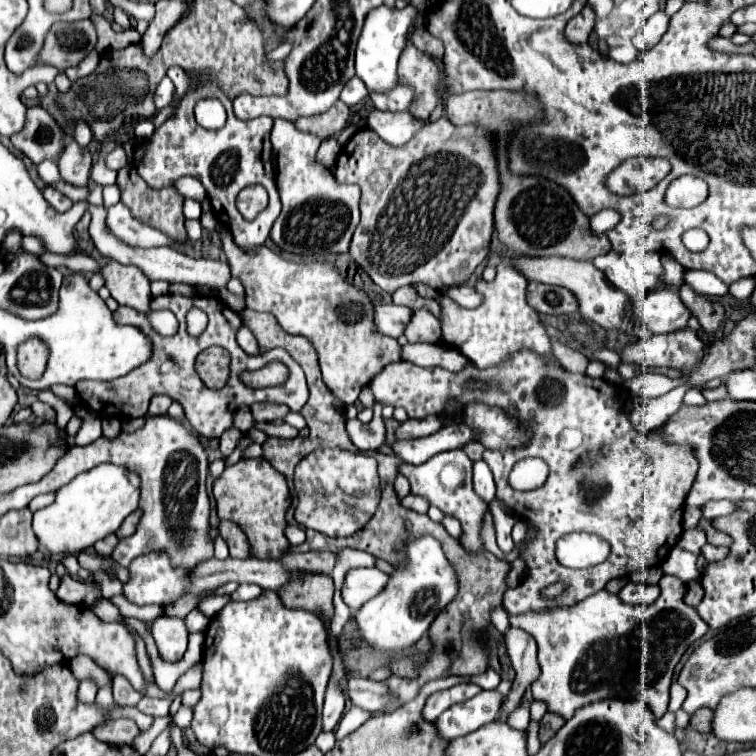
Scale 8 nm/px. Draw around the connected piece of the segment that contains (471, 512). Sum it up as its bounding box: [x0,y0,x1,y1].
[398,450,488,554]

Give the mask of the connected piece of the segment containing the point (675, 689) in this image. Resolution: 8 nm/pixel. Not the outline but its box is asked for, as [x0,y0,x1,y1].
[668,682,686,712]

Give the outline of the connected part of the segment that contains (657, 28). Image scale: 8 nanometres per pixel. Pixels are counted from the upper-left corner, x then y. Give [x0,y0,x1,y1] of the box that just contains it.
[634,10,670,50]

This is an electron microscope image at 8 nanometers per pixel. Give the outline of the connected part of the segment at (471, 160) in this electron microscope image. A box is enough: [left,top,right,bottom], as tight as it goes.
[334,116,500,292]

